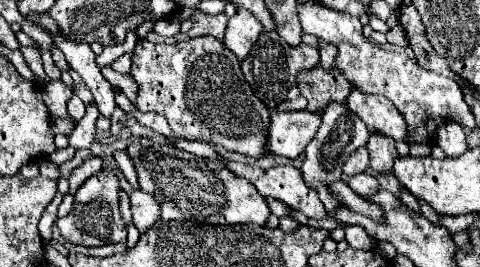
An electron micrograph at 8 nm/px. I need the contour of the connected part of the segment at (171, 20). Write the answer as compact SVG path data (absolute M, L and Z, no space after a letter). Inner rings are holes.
M168 16L168 18L160 20L160 22L156 22L152 30L154 30L156 34L160 34L160 36L172 38L172 36L176 36L176 34L180 32L180 22L178 22L174 16Z

